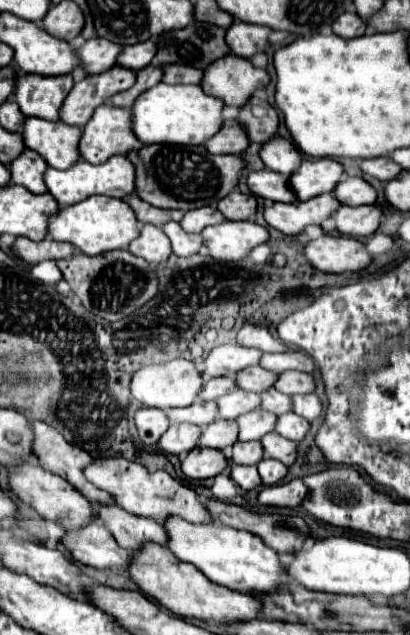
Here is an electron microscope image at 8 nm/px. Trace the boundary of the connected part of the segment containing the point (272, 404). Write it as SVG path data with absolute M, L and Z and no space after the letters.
M270 388L260 394L262 396L262 408L268 412L274 412L276 416L282 416L282 412L292 412L292 400L284 396L282 392L276 392L276 388Z

